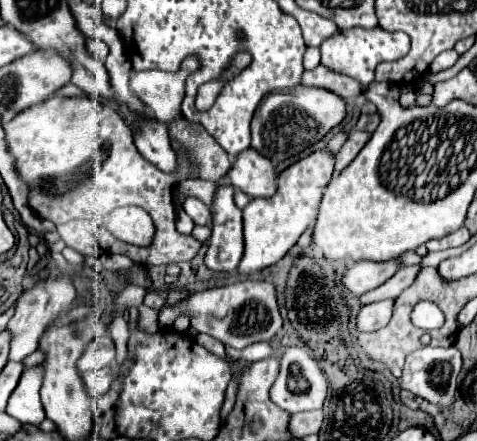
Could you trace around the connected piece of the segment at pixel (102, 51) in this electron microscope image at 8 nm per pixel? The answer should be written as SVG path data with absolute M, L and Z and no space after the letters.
M88 39L88 51L100 61L106 59L106 43L100 39Z

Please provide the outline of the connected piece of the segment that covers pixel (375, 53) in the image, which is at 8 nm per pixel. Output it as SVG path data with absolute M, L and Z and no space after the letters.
M352 27L352 29L338 29L332 37L328 37L322 45L322 65L334 69L336 73L348 75L356 81L360 81L364 87L368 87L374 81L374 69L378 63L384 61L396 61L404 57L410 49L410 37L406 33L390 33L380 27L364 29L364 27Z

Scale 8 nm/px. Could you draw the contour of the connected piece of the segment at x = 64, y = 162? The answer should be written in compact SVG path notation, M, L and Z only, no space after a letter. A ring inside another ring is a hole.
M64 97L60 101L46 99L42 105L18 113L4 125L4 133L8 153L14 157L14 169L30 189L28 205L42 219L48 219L54 225L82 219L102 251L128 255L138 265L172 265L190 261L200 249L200 243L194 237L176 231L172 189L178 182L190 178L220 183L232 169L232 159L214 137L202 131L200 125L188 123L184 117L174 119L168 128L170 139L184 147L184 151L177 155L176 175L158 173L158 169L138 153L130 129L118 113L92 97ZM186 159L192 159L196 169L190 169ZM122 205L138 205L154 219L156 237L148 249L122 243L104 227L104 217Z

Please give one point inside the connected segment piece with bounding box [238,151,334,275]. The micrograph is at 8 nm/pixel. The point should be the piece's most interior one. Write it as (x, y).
(272, 226)

